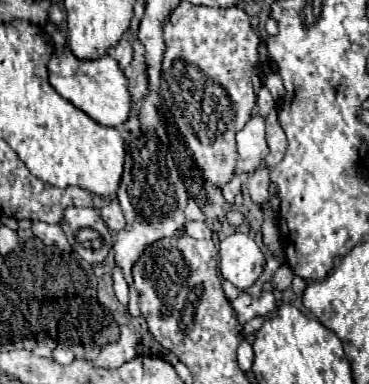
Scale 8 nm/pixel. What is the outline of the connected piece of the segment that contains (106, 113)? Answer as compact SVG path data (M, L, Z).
M47 25L45 31L51 37L51 43L55 49L61 49L63 55L53 55L49 63L49 83L53 89L67 101L71 101L77 109L87 113L95 123L105 125L105 127L121 127L133 109L131 93L127 89L127 79L119 67L119 63L111 55L103 55L101 59L95 61L81 61L71 55L67 49L65 35L55 29L53 25Z

